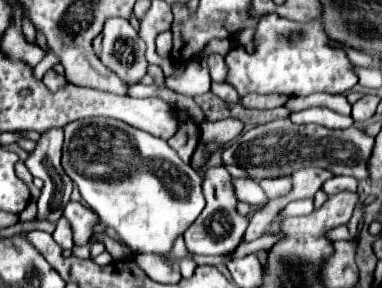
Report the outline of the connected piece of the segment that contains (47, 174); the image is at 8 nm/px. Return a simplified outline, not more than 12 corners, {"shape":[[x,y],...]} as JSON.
{"shape":[[63,129],[41,133],[25,159],[43,179],[37,219],[57,221],[71,179],[61,167]]}

